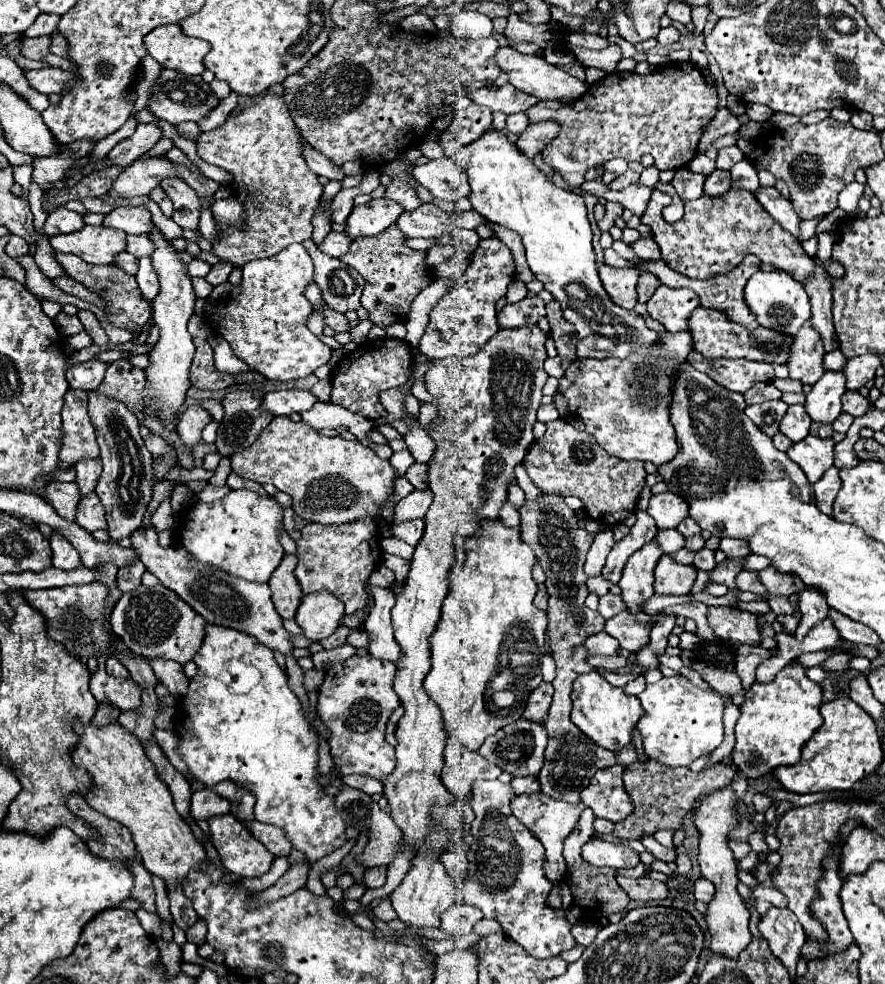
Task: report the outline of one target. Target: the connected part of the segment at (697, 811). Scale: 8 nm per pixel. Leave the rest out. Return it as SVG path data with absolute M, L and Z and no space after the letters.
M726 785L722 789L716 789L712 795L708 793L702 797L702 801L694 807L694 825L700 833L700 853L698 853L698 863L702 869L702 877L714 883L716 895L710 901L710 909L706 911L706 921L708 921L708 931L712 935L710 949L714 953L722 953L728 957L738 957L738 953L752 941L748 923L750 923L750 911L746 907L746 901L740 897L736 885L738 885L738 861L728 845L728 835L730 831L738 829L738 811L736 811L736 791Z

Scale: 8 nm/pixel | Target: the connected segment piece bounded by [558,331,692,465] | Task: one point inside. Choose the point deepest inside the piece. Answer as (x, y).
(624, 403)

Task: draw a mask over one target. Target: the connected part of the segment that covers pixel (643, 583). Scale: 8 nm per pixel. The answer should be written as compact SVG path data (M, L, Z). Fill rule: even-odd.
M654 541L646 543L638 553L630 555L630 561L622 571L620 583L620 597L624 599L628 613L642 613L642 605L654 595L654 567L660 557L662 551Z

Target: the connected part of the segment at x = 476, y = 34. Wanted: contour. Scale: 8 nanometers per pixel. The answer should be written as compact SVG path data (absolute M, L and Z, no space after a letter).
M460 11L454 15L450 31L458 39L484 39L492 35L492 19L478 11Z

